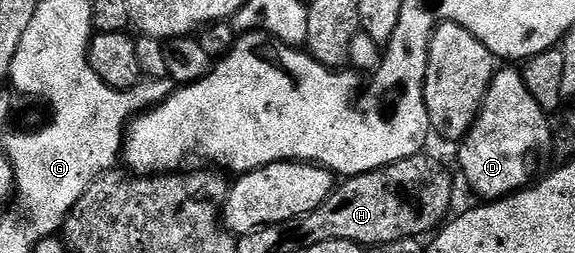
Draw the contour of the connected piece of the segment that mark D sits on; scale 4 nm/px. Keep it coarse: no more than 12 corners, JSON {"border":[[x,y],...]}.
{"border":[[500,68],[458,146],[480,200],[533,185],[553,127]]}

